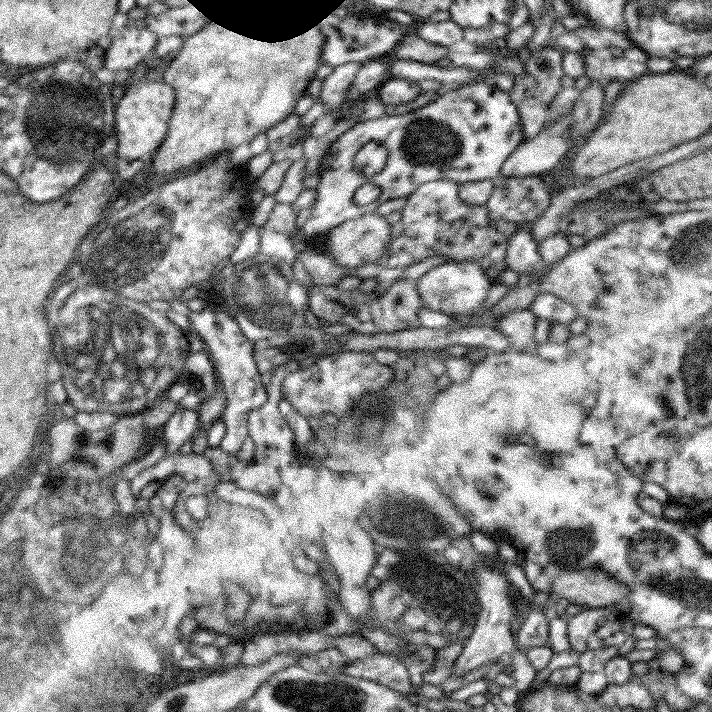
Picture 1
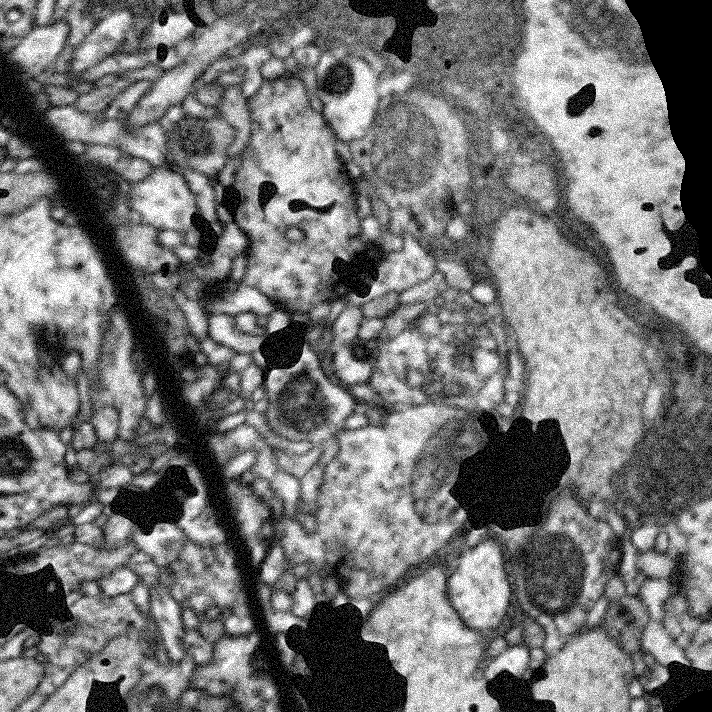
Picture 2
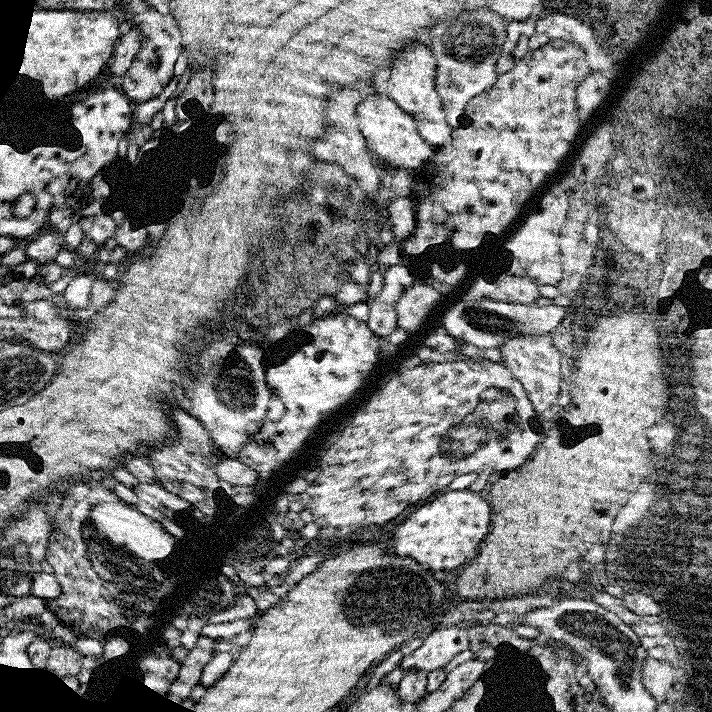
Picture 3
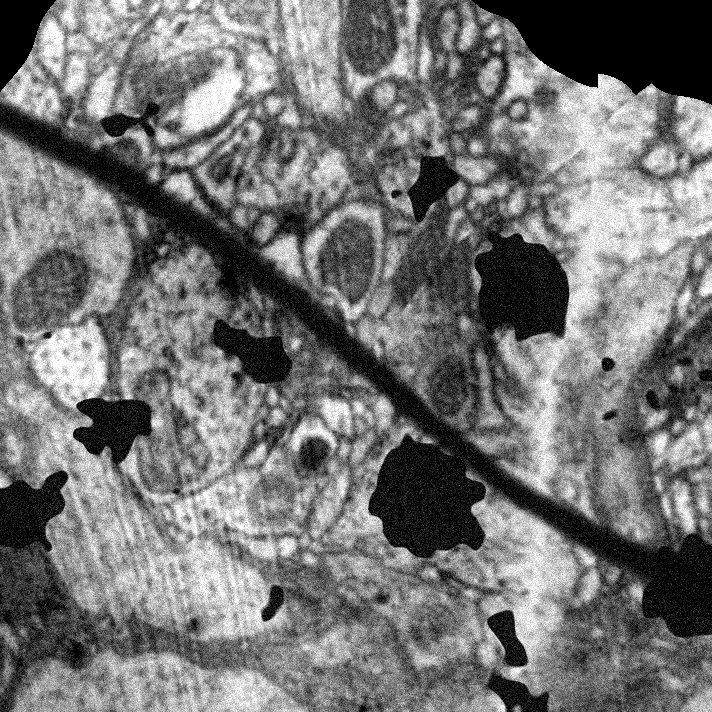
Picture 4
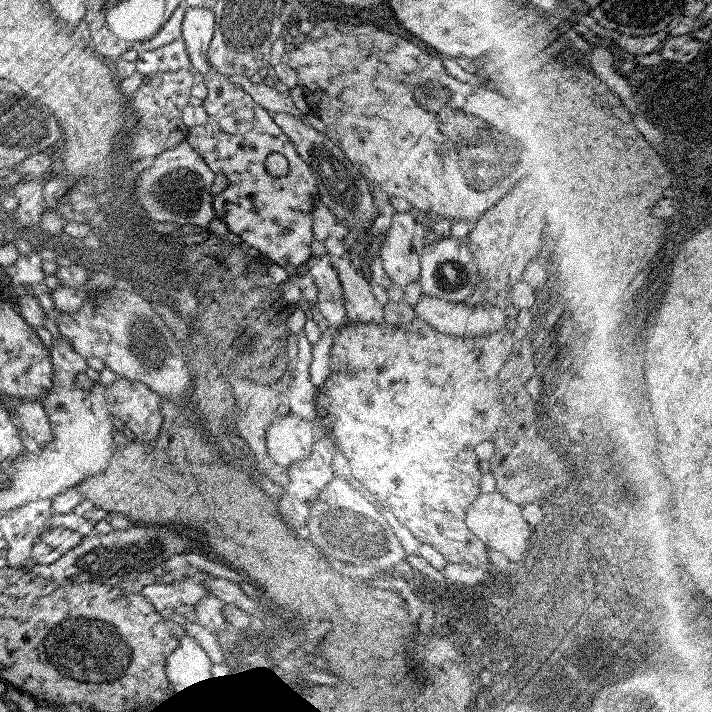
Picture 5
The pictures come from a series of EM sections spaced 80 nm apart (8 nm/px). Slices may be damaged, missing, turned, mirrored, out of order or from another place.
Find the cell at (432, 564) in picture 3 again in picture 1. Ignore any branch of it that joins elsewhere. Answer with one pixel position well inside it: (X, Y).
(145, 114)

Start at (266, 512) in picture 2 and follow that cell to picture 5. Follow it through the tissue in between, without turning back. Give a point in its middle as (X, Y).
(270, 213)

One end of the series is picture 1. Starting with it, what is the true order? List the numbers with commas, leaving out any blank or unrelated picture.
1, 2, 4, 5, 3

